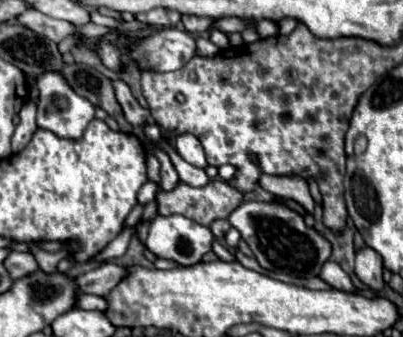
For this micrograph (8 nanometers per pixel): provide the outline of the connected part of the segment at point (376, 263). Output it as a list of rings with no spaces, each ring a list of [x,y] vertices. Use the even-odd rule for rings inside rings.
[[[366,247],[356,253],[356,269],[354,271],[356,271],[358,279],[364,285],[368,285],[370,289],[382,291],[386,287],[384,277],[382,277],[382,259],[374,249]]]

